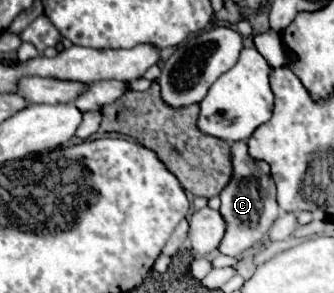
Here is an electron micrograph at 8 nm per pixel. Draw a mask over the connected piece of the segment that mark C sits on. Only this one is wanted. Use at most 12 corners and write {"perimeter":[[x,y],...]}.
{"perimeter":[[233,143],[219,253],[239,257],[279,217],[269,165]]}

